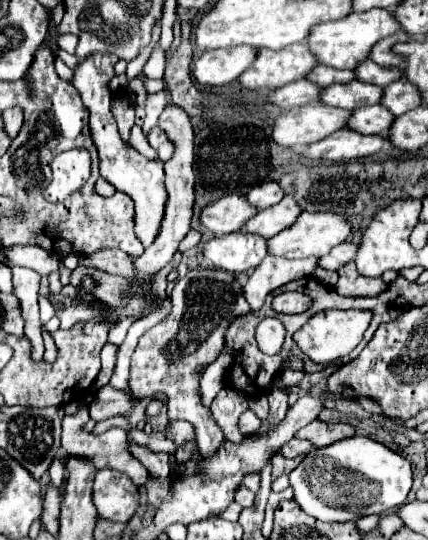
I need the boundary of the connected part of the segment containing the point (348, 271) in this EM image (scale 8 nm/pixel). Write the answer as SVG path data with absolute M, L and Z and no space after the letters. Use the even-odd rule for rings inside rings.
M355 264L339 268L339 280L335 284L335 292L341 296L375 296L387 290L387 284L381 278L365 278L357 272Z

